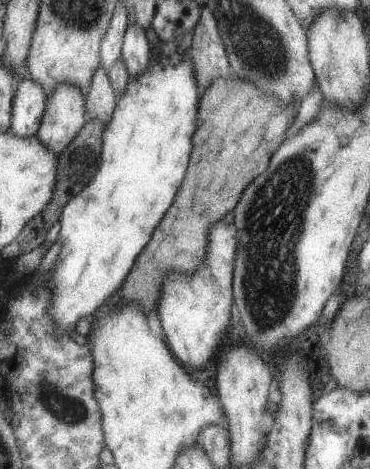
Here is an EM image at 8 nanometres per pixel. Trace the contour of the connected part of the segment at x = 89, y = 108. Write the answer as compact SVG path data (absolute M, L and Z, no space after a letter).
M99 62L97 70L91 76L87 92L84 92L86 114L105 125L111 118L111 112L115 108L115 100L115 92L111 88L106 70L103 63Z

